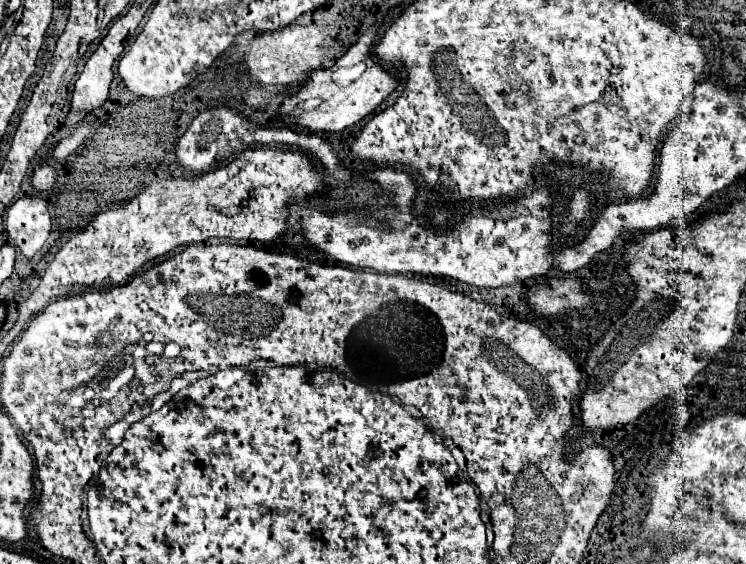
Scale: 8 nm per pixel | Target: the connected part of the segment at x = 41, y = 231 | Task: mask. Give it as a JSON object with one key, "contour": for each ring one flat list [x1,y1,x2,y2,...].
{"contour":[[24,194,6,210,6,234,24,256,34,256,50,230,52,218,44,194]]}

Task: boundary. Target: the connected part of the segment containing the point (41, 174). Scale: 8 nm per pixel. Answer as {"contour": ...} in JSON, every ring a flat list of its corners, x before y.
{"contour":[[42,164,34,170,34,176,32,176,32,184,38,192,46,192,52,188,54,184,54,178,56,178,56,170,48,164]]}

